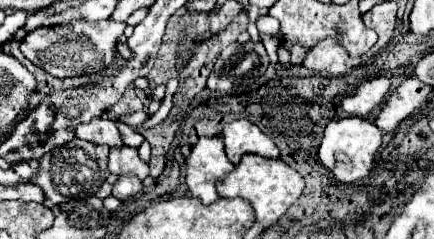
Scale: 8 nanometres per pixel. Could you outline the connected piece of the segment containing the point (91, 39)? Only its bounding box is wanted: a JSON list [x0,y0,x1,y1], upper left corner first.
[21,19,125,77]

